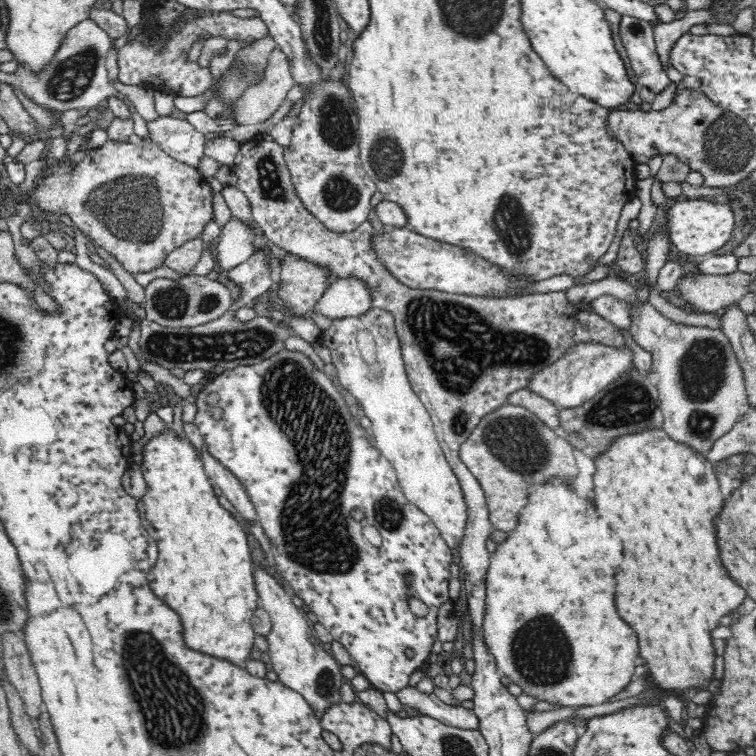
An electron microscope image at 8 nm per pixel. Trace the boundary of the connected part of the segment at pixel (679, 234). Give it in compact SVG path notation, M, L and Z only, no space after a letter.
M681 198L668 210L670 240L680 252L690 256L708 256L714 250L722 248L729 242L734 228L735 218L730 206L724 206L714 200Z

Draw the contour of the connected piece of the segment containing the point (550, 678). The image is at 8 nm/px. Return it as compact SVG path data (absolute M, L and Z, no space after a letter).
M552 478L550 482L534 485L528 490L528 506L518 510L518 530L508 534L506 542L496 543L496 552L490 556L490 564L486 568L486 598L485 619L483 622L483 641L491 655L495 657L497 669L504 672L504 676L510 678L512 683L522 687L527 695L538 698L539 701L554 702L560 707L588 707L608 703L608 698L614 697L622 688L626 688L634 670L636 670L636 658L638 658L638 636L636 632L618 616L616 600L614 600L614 574L618 572L616 564L610 564L610 560L604 556L604 552L610 552L608 542L622 542L614 530L610 530L608 524L604 524L598 518L598 512L594 510L594 502L576 496L576 488L562 482L560 478Z

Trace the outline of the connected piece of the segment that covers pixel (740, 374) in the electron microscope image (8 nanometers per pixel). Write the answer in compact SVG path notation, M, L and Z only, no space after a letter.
M644 303L637 308L637 315L633 318L628 331L633 340L651 354L651 374L659 394L664 431L668 433L670 439L690 447L695 453L708 454L714 442L738 422L749 406L745 374L730 340L721 328L712 329L677 323L666 318L650 303Z

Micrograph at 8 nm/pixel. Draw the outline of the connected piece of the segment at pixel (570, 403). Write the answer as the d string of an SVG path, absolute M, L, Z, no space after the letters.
M594 341L580 342L566 348L554 364L537 372L527 388L558 407L574 408L594 398L600 390L604 390L632 366L632 352L627 347L608 347Z

